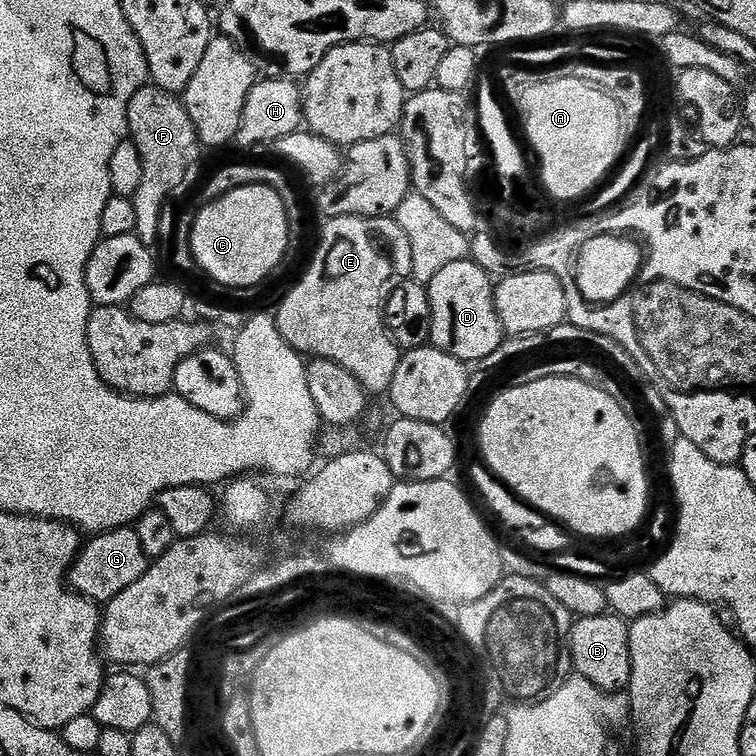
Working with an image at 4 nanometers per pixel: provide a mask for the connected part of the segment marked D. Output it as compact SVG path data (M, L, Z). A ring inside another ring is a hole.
M471 258L450 262L450 266L445 266L439 274L434 274L434 278L426 287L430 298L431 347L441 348L446 354L472 366L482 358L490 358L490 354L494 354L494 350L504 344L506 333L498 318L494 280L485 268L475 264Z

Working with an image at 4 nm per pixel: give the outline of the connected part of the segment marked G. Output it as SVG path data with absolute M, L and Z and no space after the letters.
M135 527L116 528L112 532L93 535L89 540L92 541L89 544L87 541L81 547L75 562L68 570L66 580L73 592L104 606L109 600L118 598L118 594L122 594L126 586L134 586L138 578L148 573L150 561L146 550L142 550L142 542Z

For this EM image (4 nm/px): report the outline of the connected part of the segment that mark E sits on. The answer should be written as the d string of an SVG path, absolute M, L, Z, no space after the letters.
M333 216L327 223L312 265L275 313L276 324L295 352L338 362L368 393L387 393L402 352L388 335L384 305L388 293L412 275L410 238L391 216Z

